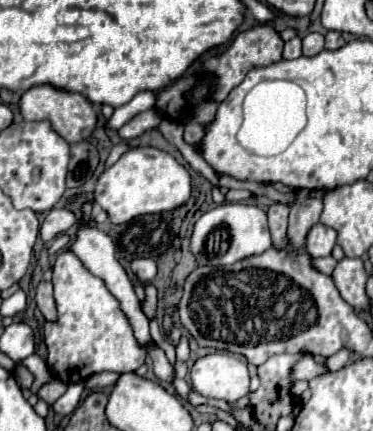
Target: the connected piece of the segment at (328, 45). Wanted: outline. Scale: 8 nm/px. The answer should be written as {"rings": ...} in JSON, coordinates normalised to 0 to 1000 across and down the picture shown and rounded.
{"rings":[[[882,72],[871,81],[871,114],[914,114],[925,104],[925,90],[909,72]]]}

